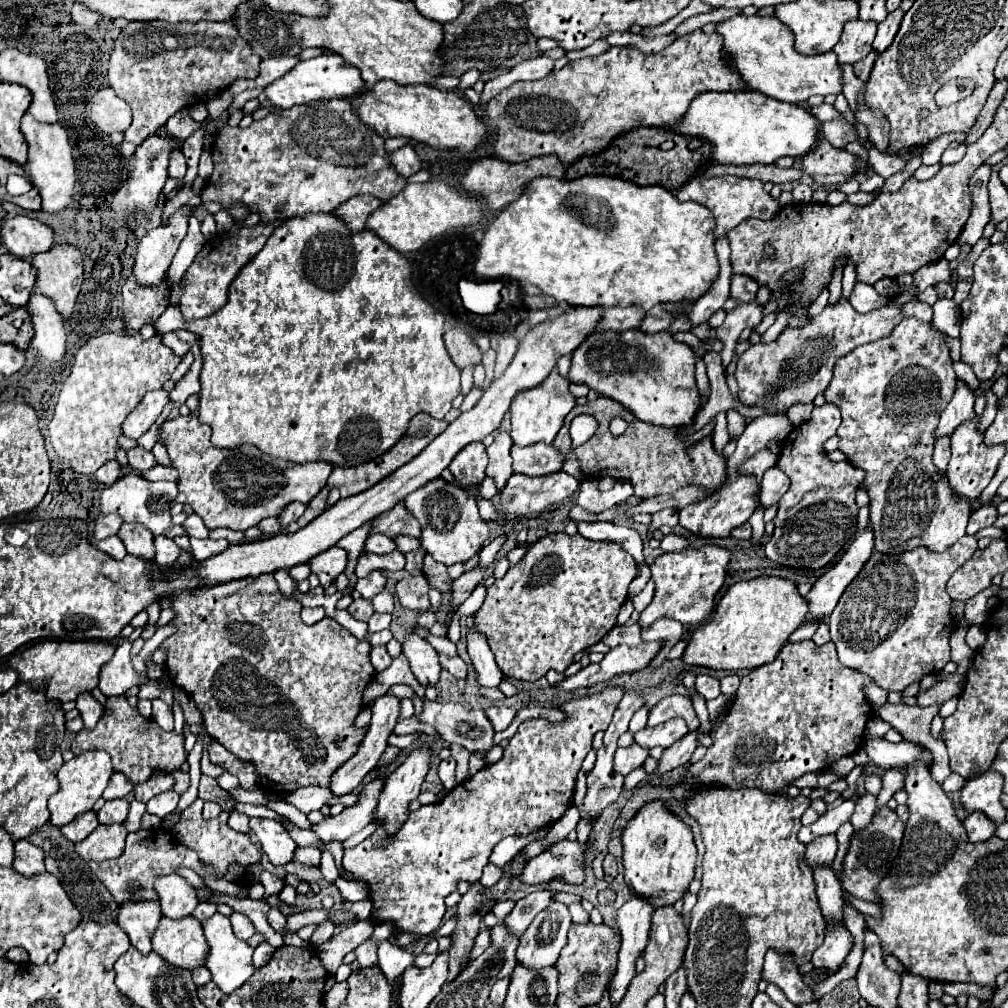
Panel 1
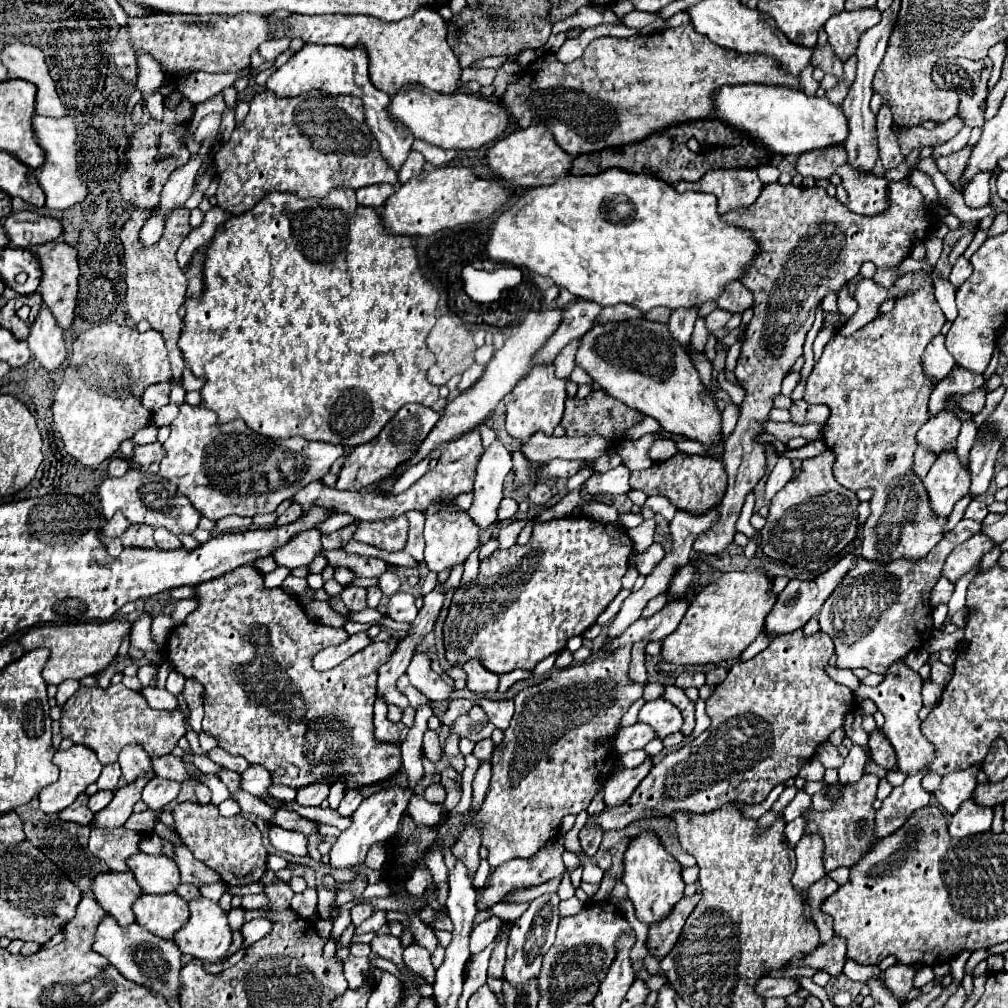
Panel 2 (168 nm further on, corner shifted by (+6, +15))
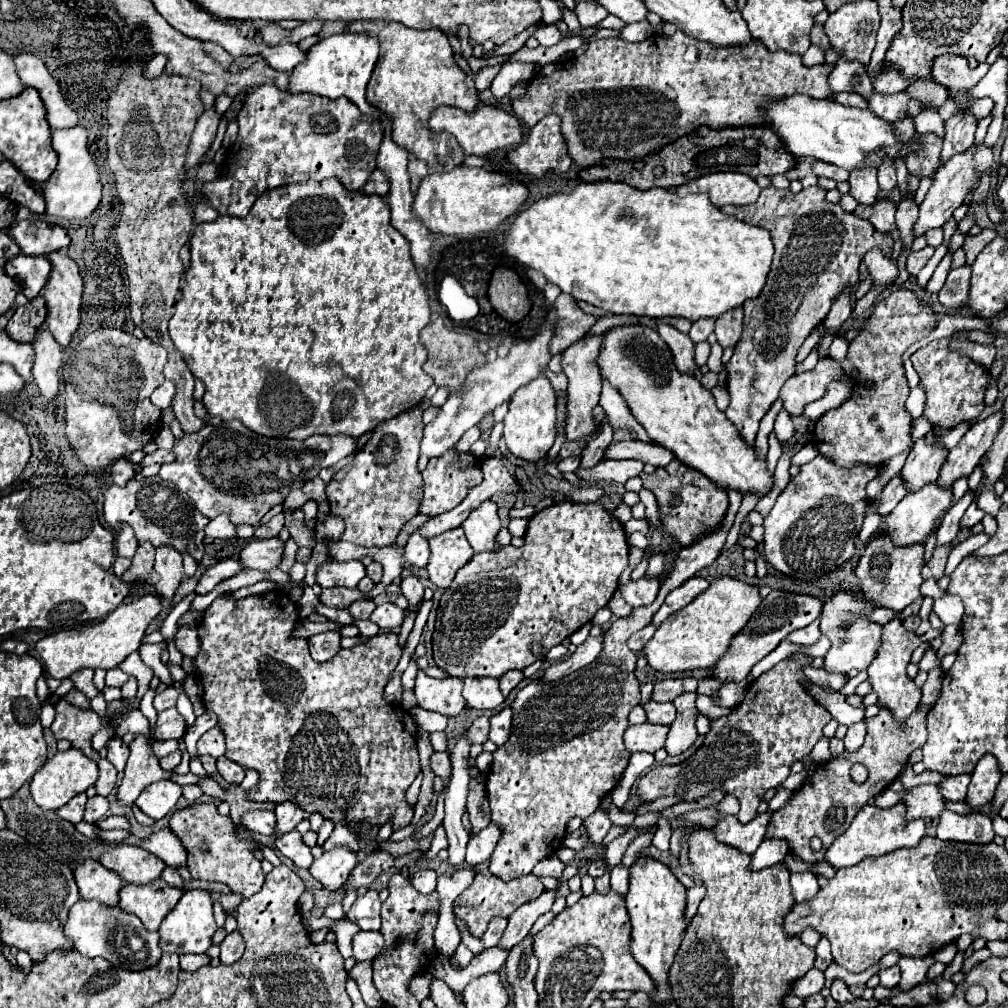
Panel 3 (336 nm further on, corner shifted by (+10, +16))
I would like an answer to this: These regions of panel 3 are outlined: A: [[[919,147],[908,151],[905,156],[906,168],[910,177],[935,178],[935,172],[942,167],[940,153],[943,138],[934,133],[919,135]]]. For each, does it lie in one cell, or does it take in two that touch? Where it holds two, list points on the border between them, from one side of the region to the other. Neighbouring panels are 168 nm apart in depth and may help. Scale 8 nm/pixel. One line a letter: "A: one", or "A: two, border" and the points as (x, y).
A: one

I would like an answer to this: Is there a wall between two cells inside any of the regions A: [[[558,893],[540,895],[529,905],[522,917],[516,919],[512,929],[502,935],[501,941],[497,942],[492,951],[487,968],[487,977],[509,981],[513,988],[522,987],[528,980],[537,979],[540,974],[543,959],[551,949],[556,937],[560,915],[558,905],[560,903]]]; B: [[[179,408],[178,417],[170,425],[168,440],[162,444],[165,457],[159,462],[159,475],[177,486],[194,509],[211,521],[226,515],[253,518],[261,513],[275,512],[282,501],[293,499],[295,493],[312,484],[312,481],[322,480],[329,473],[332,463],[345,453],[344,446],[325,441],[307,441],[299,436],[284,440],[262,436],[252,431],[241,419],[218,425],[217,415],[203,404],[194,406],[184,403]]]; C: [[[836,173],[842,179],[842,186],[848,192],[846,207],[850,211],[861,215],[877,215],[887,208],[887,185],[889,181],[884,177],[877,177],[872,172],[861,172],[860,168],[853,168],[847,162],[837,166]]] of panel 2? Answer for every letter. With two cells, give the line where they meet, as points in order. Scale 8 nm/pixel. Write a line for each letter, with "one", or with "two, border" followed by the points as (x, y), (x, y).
A: two, border (508, 933), (506, 956), (503, 978)
B: one
C: one

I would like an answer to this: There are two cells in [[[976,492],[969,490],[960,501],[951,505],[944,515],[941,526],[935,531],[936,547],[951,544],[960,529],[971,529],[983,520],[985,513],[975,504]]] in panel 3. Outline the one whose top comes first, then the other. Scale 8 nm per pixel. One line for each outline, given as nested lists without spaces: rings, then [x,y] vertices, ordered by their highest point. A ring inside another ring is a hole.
[[[969,490],[964,497],[961,497],[960,501],[951,505],[951,508],[947,510],[947,514],[944,515],[943,521],[941,521],[941,526],[935,531],[936,547],[951,544],[954,539],[957,539],[960,530],[960,519],[962,519],[962,515],[966,512],[970,503],[975,501],[975,497],[976,492]]]
[[[975,501],[970,503],[966,512],[962,515],[962,519],[960,519],[960,529],[971,529],[975,524],[981,522],[985,516],[983,511],[980,511]]]

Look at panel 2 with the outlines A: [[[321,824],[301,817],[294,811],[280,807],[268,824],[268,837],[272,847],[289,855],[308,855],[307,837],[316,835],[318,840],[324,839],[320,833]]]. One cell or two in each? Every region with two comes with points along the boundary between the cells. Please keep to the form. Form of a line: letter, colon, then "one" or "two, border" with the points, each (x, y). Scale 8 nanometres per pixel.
A: two, border (269, 824), (273, 823), (283, 828), (296, 830), (301, 832), (306, 838)

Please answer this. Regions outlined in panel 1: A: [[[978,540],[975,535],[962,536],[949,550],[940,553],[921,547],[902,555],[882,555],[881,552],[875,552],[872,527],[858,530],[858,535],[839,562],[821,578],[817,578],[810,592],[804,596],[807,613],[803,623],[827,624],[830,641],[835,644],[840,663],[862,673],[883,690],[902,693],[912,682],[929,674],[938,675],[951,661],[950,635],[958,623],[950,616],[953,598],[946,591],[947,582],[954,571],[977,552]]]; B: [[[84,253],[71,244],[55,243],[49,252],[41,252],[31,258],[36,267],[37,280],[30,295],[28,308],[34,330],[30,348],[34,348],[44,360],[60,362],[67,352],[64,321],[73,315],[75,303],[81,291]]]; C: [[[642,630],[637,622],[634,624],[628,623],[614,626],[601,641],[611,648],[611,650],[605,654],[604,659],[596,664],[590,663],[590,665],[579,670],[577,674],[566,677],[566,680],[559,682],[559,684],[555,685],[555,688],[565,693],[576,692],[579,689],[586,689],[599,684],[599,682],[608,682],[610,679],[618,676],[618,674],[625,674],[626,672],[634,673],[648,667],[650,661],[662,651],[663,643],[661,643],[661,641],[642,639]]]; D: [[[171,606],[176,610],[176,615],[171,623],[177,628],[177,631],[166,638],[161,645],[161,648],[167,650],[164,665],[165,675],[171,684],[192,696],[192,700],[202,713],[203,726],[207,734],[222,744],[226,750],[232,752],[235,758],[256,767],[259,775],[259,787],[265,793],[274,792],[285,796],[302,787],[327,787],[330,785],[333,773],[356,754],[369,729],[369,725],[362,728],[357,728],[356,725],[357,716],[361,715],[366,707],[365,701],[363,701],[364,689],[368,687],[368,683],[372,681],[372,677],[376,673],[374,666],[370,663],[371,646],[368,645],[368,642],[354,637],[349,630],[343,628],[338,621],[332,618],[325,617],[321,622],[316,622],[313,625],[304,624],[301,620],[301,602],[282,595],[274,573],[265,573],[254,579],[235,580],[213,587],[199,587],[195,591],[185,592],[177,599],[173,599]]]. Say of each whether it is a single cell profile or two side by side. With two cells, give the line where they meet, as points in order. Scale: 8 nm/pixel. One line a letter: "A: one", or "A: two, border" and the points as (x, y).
A: two, border (874, 550), (860, 571), (841, 593), (826, 623)
B: two, border (33, 291), (42, 293), (53, 304), (54, 309), (64, 320)
C: two, border (644, 642), (633, 646), (622, 643), (611, 649)
D: one

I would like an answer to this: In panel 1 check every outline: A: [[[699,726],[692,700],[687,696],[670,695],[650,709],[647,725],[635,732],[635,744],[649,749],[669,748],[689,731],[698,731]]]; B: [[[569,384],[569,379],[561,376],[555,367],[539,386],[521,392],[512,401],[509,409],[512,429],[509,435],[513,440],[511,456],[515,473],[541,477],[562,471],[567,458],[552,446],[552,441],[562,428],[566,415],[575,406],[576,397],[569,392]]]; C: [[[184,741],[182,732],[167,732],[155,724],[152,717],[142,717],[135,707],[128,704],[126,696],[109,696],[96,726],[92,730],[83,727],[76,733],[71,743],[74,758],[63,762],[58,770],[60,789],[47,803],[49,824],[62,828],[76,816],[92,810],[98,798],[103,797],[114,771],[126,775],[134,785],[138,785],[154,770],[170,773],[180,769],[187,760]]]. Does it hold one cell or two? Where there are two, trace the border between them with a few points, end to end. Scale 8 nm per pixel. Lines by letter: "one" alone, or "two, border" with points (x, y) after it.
A: two, border (647, 725), (656, 725), (670, 717), (679, 716), (684, 720), (689, 730)
B: two, border (551, 444), (535, 442), (522, 446), (513, 445)
C: two, border (75, 756), (88, 750), (103, 750), (109, 756), (114, 770)

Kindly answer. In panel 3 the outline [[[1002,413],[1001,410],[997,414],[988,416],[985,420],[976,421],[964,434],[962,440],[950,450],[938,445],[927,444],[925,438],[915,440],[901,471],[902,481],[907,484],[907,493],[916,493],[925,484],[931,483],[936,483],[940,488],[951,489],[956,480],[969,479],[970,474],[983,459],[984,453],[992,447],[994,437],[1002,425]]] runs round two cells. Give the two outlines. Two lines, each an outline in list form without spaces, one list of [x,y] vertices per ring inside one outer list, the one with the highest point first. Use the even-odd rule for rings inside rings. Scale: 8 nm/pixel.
[[[1001,410],[985,420],[976,421],[962,440],[948,450],[935,482],[940,488],[951,489],[956,480],[969,479],[984,453],[992,447],[994,437],[1002,425],[1002,413]]]
[[[925,438],[915,440],[901,471],[907,493],[916,493],[925,484],[935,483],[946,455],[948,449],[945,447],[927,444]]]

